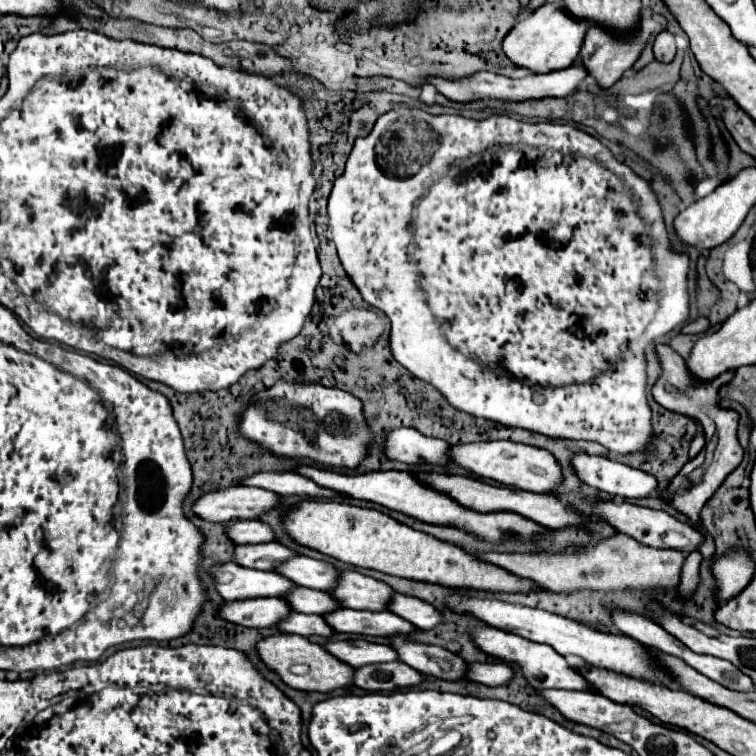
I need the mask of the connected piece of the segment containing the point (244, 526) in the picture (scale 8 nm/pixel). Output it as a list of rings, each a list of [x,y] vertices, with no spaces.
[[[250,519],[250,521],[236,521],[234,525],[228,527],[228,537],[234,543],[246,543],[246,545],[254,545],[254,543],[268,543],[272,539],[276,539],[274,531],[270,529],[268,523],[258,521],[258,519]]]

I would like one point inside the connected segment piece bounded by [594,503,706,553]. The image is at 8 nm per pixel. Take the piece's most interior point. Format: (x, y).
(654, 528)

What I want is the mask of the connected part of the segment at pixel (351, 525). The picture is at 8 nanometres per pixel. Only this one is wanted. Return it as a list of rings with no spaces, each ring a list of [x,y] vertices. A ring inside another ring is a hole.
[[[304,501],[286,513],[286,529],[290,537],[342,563],[364,569],[374,569],[386,575],[438,583],[452,589],[474,589],[490,593],[540,593],[542,589],[532,581],[518,579],[510,571],[502,571],[494,563],[482,561],[466,549],[436,539],[424,531],[416,531],[386,513],[364,509],[336,501]]]

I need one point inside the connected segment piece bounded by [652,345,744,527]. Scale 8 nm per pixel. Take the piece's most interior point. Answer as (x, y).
(677, 390)

